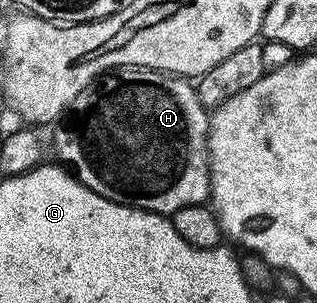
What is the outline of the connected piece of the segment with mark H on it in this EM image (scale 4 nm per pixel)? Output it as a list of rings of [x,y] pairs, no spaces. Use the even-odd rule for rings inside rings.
[[[119,68],[103,77],[98,93],[86,108],[70,145],[65,163],[80,183],[100,198],[108,198],[130,208],[173,217],[176,210],[210,200],[210,126],[208,109],[189,79],[157,72],[151,68]]]

